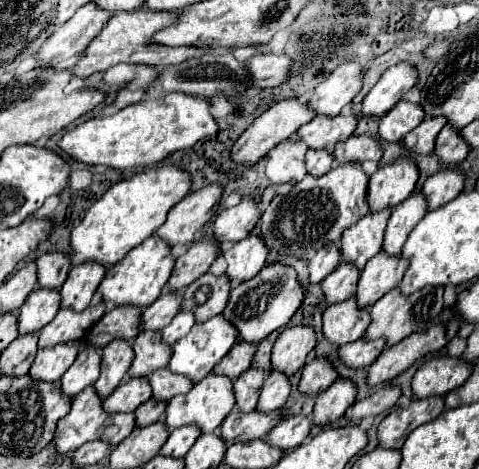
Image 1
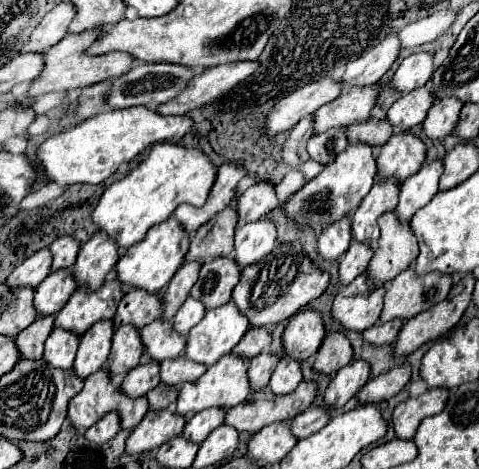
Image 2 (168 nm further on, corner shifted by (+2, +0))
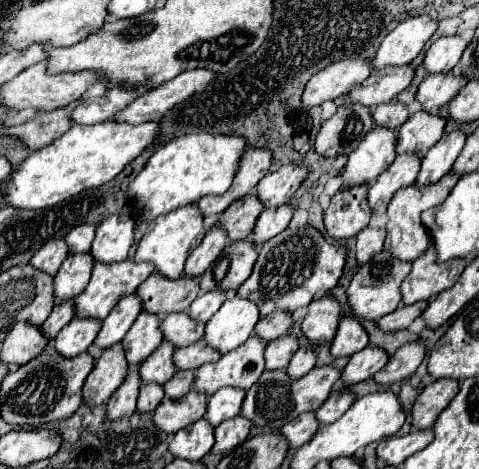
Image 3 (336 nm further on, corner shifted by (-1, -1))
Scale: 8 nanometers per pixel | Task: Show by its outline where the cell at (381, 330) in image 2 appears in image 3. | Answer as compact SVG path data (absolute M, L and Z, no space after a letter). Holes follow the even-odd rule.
M426 300L424 304L410 304L410 306L402 304L402 306L396 308L394 312L382 316L382 318L378 320L378 326L380 326L382 330L386 330L386 332L404 330L404 328L408 328L408 326L414 322L414 318L418 318L418 316L426 310L426 306L428 306L428 300Z

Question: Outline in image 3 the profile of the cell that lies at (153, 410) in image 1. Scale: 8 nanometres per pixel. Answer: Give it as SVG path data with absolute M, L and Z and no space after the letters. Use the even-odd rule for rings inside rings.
M176 372L176 374L174 374L174 376L164 384L166 398L178 400L178 398L182 398L184 394L188 394L194 378L196 378L194 372Z

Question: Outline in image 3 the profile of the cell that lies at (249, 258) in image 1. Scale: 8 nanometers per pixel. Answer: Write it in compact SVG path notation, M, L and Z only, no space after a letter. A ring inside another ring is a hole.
M288 202L288 204L280 206L280 208L266 208L258 218L250 240L254 244L258 244L258 246L268 242L270 238L274 238L276 234L280 234L282 230L288 228L294 212L296 212L296 206L292 202Z

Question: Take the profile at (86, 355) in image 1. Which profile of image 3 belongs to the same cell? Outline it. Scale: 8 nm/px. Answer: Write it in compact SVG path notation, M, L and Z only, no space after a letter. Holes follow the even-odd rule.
M136 292L122 296L120 302L116 304L116 308L102 322L102 330L100 330L98 338L94 340L94 344L104 350L108 346L114 346L116 342L122 342L122 338L126 336L126 332L130 330L130 326L134 324L134 320L138 318L140 312L142 312L142 304L140 304L140 296L136 296Z

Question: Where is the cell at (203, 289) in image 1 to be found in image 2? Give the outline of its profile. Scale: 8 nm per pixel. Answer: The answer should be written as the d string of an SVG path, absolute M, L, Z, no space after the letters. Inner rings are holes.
M219 257L205 263L199 271L199 279L191 289L191 297L201 301L205 309L215 309L231 299L231 291L241 277L241 269L233 259Z

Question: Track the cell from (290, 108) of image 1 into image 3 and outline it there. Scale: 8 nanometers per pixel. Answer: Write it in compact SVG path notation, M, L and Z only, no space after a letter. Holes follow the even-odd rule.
M348 58L330 64L314 74L304 90L304 106L320 106L326 100L334 100L348 94L356 84L364 82L372 74L370 58Z

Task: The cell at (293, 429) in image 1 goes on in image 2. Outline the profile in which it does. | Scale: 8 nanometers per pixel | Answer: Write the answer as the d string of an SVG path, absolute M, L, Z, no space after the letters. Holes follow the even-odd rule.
M311 405L309 409L305 409L301 415L297 415L293 421L291 421L291 433L297 437L297 439L305 439L313 433L317 433L321 427L325 427L329 421L329 415L325 411L325 407L315 407Z

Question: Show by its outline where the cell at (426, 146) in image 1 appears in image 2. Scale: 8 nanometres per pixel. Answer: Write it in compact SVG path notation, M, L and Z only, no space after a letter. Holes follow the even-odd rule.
M443 99L443 101L435 103L429 109L427 119L423 121L425 135L431 139L447 137L455 127L455 121L459 117L461 107L463 107L463 103L459 99Z

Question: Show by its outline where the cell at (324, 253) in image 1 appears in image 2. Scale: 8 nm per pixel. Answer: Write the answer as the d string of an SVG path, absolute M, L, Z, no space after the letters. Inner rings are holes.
M343 217L341 221L329 225L317 241L317 253L321 259L337 261L351 243L351 217Z

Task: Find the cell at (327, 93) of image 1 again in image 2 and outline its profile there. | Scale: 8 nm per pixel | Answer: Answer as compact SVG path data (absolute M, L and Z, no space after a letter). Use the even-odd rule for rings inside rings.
M397 35L385 37L377 47L369 49L359 59L345 65L345 73L339 79L345 89L349 87L369 87L375 85L387 69L393 65L399 53L399 39Z

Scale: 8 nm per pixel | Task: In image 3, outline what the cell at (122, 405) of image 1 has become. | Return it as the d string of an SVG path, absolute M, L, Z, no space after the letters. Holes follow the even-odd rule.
M164 340L156 352L152 352L152 356L140 364L140 378L144 382L166 384L166 380L176 372L176 366L172 364L174 350L174 344L168 344L168 340Z

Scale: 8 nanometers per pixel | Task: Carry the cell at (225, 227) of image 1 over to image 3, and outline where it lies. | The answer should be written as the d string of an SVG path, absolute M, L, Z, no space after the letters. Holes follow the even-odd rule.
M302 164L282 166L280 170L270 172L260 180L260 184L256 186L256 194L266 208L282 206L304 184L304 180L308 178L308 172L310 170Z

